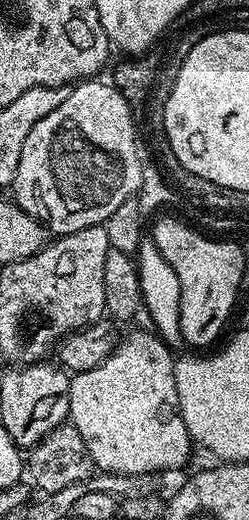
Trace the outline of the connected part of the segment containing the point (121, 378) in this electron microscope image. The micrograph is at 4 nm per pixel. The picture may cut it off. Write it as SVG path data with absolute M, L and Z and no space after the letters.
M155 331L133 332L118 343L102 364L86 372L78 372L70 379L69 420L75 430L79 430L83 442L87 442L93 463L101 472L140 478L147 472L169 472L188 462L191 441L179 410L174 363L174 353Z

